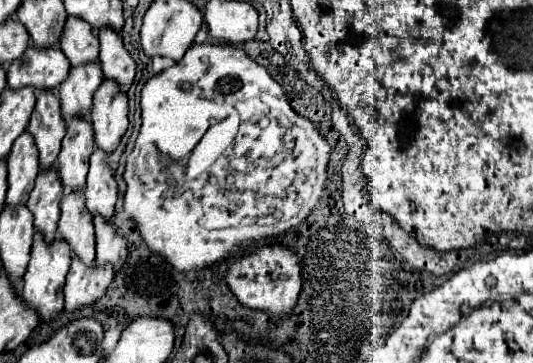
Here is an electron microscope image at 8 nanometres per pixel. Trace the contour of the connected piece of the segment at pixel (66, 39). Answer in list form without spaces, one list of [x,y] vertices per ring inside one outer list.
[[[77,17],[67,19],[59,47],[69,59],[71,67],[99,61],[99,39],[93,29]]]

